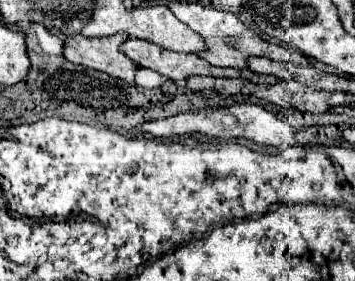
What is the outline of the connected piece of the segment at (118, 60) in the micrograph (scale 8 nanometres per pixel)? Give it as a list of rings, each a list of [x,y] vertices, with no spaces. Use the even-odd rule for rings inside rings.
[[[124,32],[106,38],[84,38],[82,34],[62,36],[64,58],[72,64],[82,64],[130,82],[134,78],[136,64],[120,52],[120,44],[126,38],[128,36]]]

